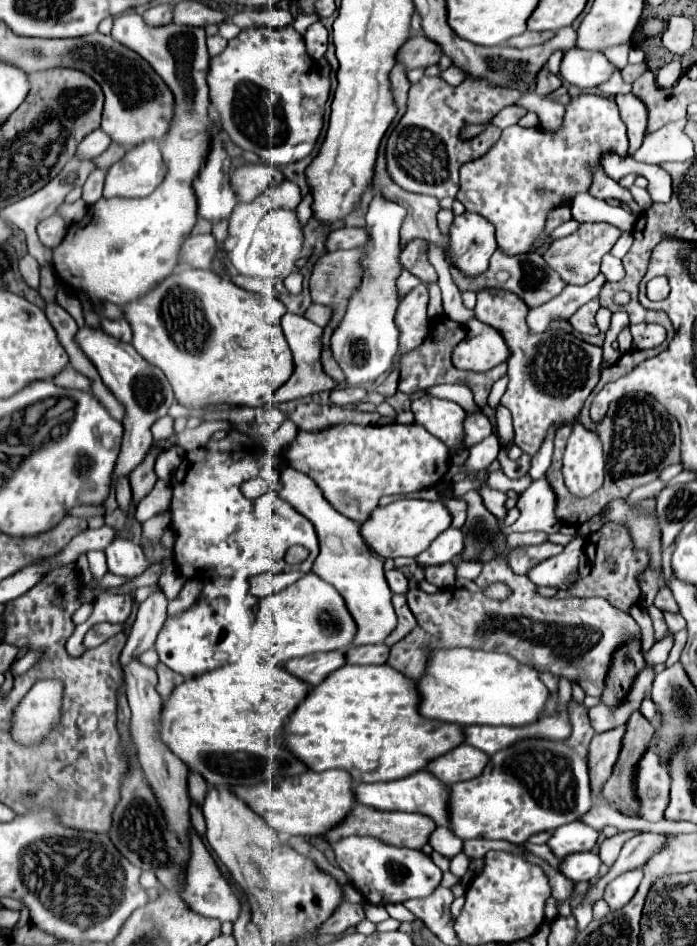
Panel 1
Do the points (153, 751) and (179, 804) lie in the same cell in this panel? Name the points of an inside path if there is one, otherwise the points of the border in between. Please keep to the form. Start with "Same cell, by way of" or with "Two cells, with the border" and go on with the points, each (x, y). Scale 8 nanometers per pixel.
Same cell, by way of (163, 779)

